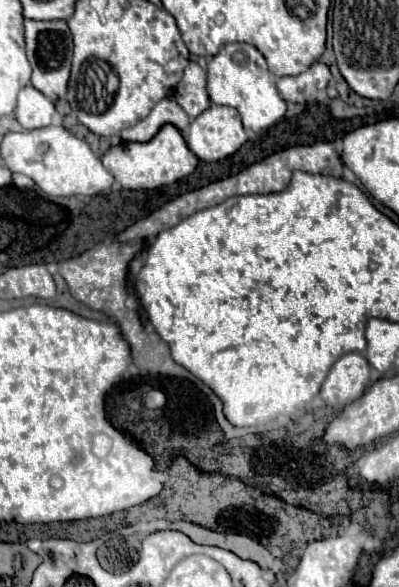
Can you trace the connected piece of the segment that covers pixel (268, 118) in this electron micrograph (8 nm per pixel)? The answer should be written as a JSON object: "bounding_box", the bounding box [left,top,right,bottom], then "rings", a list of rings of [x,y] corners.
{"bounding_box":[208,43,286,131],"rings":[[[230,43],[220,49],[208,63],[208,95],[210,106],[222,105],[238,109],[242,125],[252,131],[262,131],[274,125],[286,113],[286,101],[280,97],[276,83],[268,71],[264,55],[246,43]]]}

